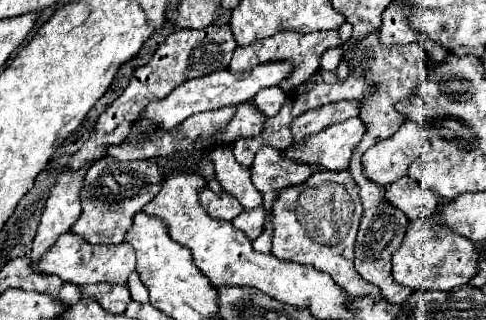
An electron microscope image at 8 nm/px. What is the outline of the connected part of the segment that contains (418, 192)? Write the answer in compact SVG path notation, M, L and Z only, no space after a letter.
M409 175L395 181L385 189L385 199L393 207L401 209L409 219L419 219L435 213L437 195L425 189L421 183L415 183Z

